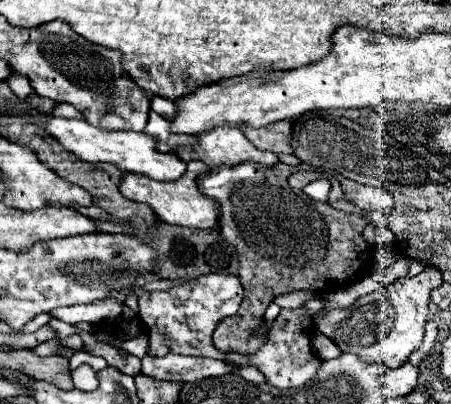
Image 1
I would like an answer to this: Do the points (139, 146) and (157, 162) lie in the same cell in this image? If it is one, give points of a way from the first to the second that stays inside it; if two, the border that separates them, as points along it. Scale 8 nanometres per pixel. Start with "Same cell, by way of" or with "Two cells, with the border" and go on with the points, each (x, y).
Same cell, by way of (154, 163)

